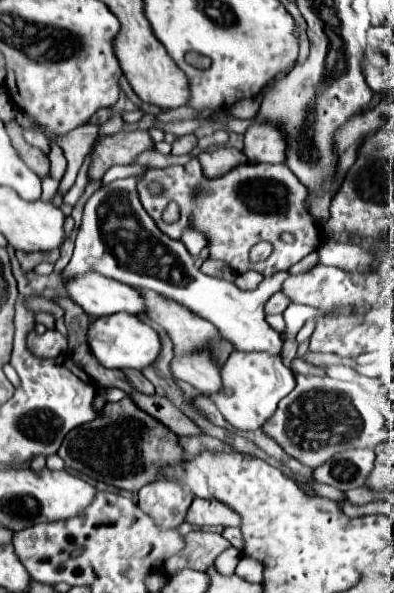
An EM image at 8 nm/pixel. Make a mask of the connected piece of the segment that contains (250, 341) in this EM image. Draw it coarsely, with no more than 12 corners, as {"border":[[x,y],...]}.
{"border":[[138,174],[88,198],[64,272],[96,270],[210,320],[280,356],[256,290],[206,276],[142,208]]}

